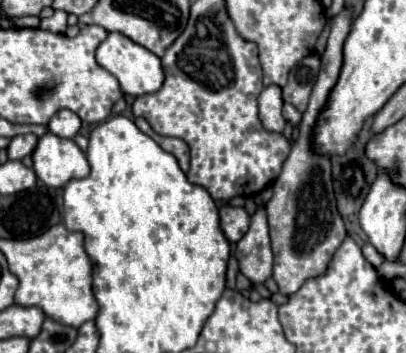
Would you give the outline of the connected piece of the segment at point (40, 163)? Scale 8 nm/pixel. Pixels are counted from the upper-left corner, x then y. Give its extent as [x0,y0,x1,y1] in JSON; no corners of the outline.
[32,131,88,187]

